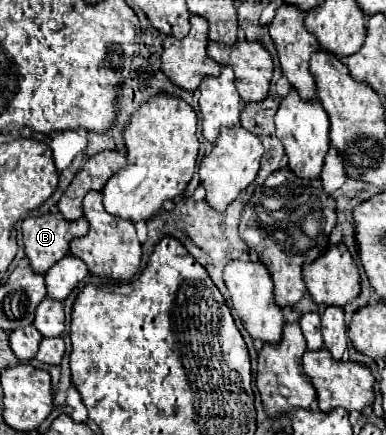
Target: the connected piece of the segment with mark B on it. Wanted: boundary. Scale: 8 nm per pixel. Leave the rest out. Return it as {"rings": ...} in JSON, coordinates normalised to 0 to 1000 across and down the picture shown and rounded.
{"rings":[[[114,490],[57,508],[57,549],[67,591],[93,628],[119,628],[150,595],[181,577],[181,554],[228,531],[223,499],[171,508],[155,490]]]}

